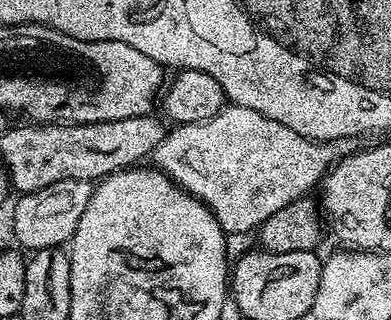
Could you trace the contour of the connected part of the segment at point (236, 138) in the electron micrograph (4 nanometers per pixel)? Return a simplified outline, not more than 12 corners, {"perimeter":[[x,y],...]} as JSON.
{"perimeter":[[236,104],[151,162],[226,235],[312,195],[358,139],[316,142]]}

